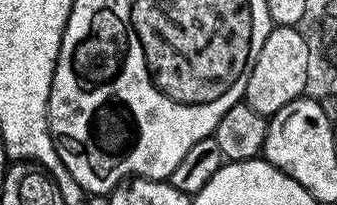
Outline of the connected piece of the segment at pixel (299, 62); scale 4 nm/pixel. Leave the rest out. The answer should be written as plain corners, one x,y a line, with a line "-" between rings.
274,26
268,40
264,40
264,48
260,48
256,64
252,64
252,76
248,76
244,95
244,101
256,112
267,116
275,114
280,112
280,108
284,108
284,104
307,93
306,81
310,78
310,46
302,32
296,26

